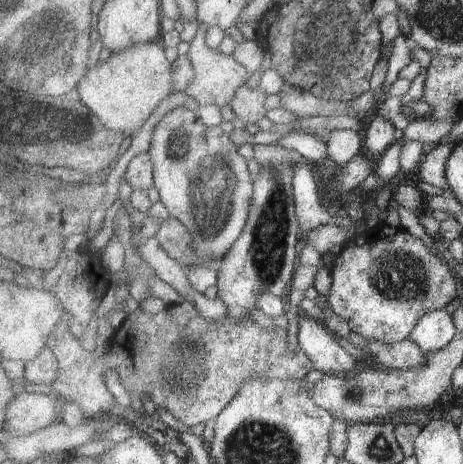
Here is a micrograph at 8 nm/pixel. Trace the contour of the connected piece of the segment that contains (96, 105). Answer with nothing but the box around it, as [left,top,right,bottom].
[81,42,180,136]

